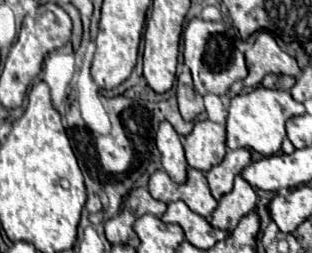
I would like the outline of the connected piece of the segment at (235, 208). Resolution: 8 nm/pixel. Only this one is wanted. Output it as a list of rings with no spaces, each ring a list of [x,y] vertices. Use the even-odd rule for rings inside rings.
[[[237,175],[233,189],[219,199],[219,205],[209,217],[209,223],[215,229],[233,231],[239,219],[247,215],[255,207],[255,203],[257,203],[257,193],[241,175]]]

